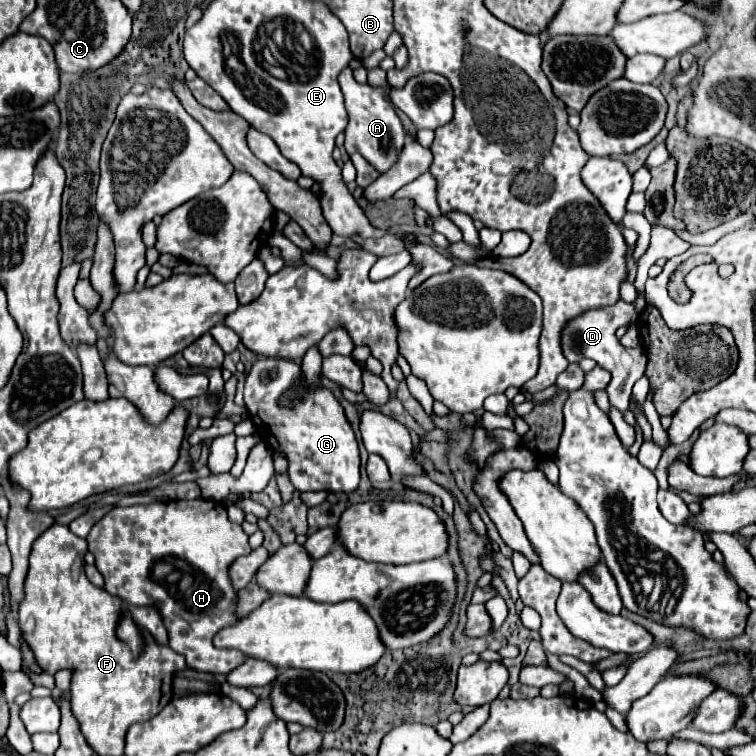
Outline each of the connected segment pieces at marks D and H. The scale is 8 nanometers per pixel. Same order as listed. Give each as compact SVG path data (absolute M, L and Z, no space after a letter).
M619 300L613 306L605 306L605 308L597 308L597 310L589 310L581 316L577 316L575 320L571 320L565 330L563 330L563 354L569 362L579 362L581 358L593 358L601 368L611 372L611 382L607 384L606 392L609 394L609 402L613 406L617 406L621 412L625 412L629 408L629 396L631 396L631 388L633 384L643 376L645 372L645 364L647 364L647 356L643 352L643 348L625 348L619 344L615 330L619 326L627 326L633 320L637 321L639 314L635 312L633 304L627 304L623 300Z
M197 498L113 508L91 528L87 542L89 552L95 556L95 566L105 578L103 588L109 594L119 596L125 604L133 606L157 606L169 632L169 646L185 656L189 668L199 672L227 674L245 660L245 654L239 650L219 650L213 646L211 638L221 628L235 622L235 590L231 588L227 568L235 558L251 552L247 538L249 536L241 530L239 524L229 522L227 510L221 502Z

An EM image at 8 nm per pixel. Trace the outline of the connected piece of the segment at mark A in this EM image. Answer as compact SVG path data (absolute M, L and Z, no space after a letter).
M349 66L339 74L339 86L343 90L345 108L349 112L349 124L345 128L345 150L359 152L379 174L385 174L395 166L405 144L405 130L397 112L383 98L383 90L371 88L369 84L359 84L353 78L353 70Z

